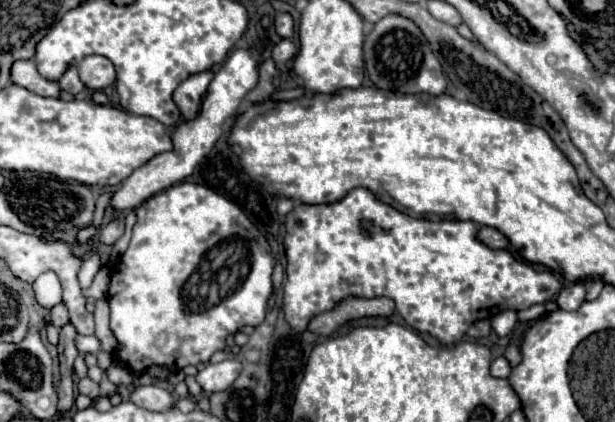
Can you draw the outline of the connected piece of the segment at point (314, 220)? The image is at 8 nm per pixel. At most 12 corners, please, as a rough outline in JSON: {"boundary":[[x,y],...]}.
{"boundary":[[354,188],[286,216],[284,318],[386,296],[442,346],[560,280]]}

